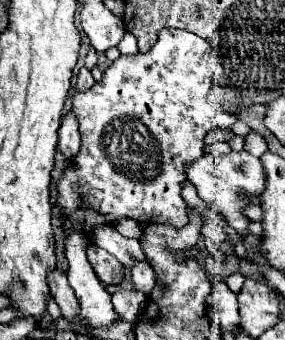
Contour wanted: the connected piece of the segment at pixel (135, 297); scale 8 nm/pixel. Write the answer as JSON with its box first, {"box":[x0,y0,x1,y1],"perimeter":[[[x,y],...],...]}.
{"box":[112,288,146,322],"perimeter":[[[124,288],[112,296],[112,304],[124,322],[136,322],[142,312],[142,304],[146,304],[146,296],[134,288]]]}

